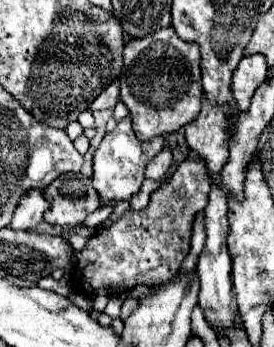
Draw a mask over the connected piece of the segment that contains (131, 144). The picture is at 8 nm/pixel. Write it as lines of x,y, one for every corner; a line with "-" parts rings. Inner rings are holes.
132,115
124,117
114,131
106,133
106,137
102,139
100,147
96,149
94,155
94,175
92,175
92,183
96,187
96,191
102,197
102,205
106,205
108,201
120,201
120,199
130,199
134,193
138,193
142,181
144,181
144,167
146,163
162,151
164,147
164,137
158,135
154,137
150,143
142,143
132,129

